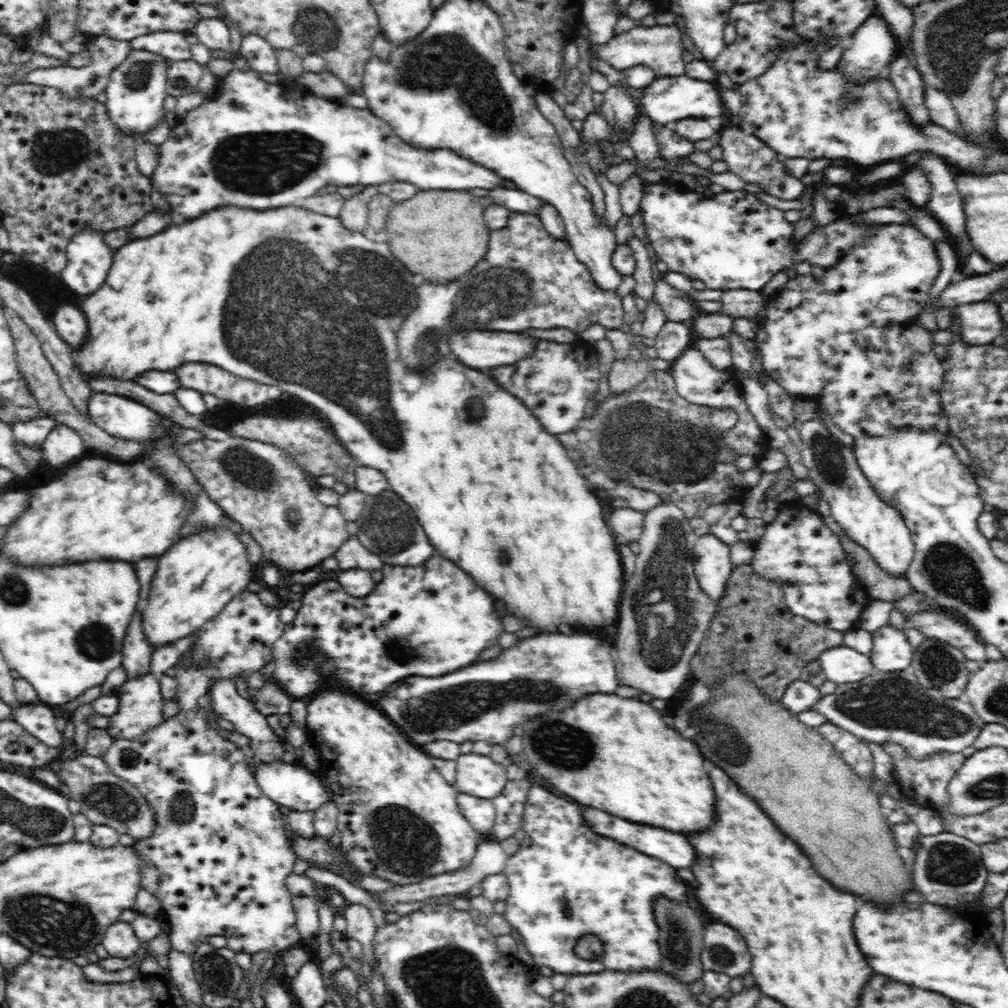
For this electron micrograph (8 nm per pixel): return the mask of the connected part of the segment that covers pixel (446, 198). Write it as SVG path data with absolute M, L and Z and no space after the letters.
M419 191L414 193L414 196L412 196L410 200L404 200L404 202L399 202L391 205L391 210L389 211L389 216L387 217L386 227L381 236L384 237L388 242L388 245L390 245L394 257L397 260L402 260L402 263L405 266L408 266L412 272L416 272L416 274L422 274L422 276L424 276L424 280L446 283L446 280L453 281L460 275L469 273L482 261L482 258L484 258L486 255L489 247L489 237L491 231L485 224L484 212L485 208L481 206L480 199L478 196L474 196L474 194L472 194L470 191Z

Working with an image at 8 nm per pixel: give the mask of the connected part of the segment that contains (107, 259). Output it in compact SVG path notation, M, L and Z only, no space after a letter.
M84 228L71 236L67 264L59 274L76 294L96 292L112 267L115 250L104 243L104 234Z

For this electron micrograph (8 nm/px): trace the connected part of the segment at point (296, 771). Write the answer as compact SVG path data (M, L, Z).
M256 759L256 765L251 771L261 791L268 798L271 798L274 803L277 803L280 807L286 807L290 811L316 812L324 804L333 801L333 794L330 790L326 790L326 785L322 783L320 778L300 764L286 762L266 763Z

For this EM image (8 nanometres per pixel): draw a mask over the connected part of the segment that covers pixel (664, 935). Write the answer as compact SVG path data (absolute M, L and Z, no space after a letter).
M660 897L653 904L655 921L659 926L659 946L661 949L660 970L680 979L684 983L693 984L703 975L704 968L700 962L700 953L703 946L703 932L706 924L688 901L672 901Z

